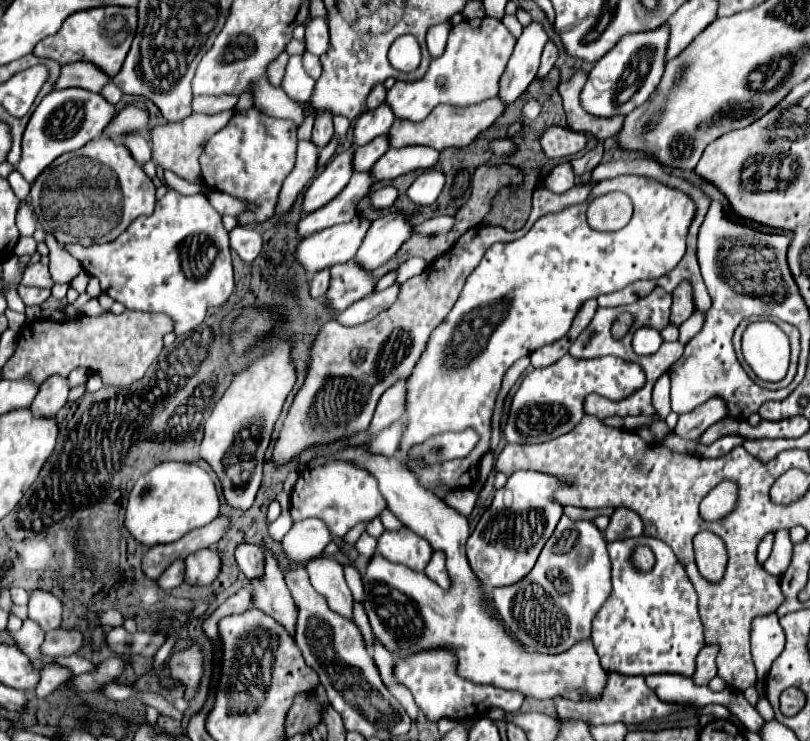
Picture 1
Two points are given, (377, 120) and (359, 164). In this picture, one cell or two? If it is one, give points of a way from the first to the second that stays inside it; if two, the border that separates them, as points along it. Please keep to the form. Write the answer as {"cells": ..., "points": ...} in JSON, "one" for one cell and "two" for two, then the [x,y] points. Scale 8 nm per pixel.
{"cells":"two","points":[[353,146],[365,146],[365,144],[369,145],[375,138],[377,138],[377,136],[387,135]]}

